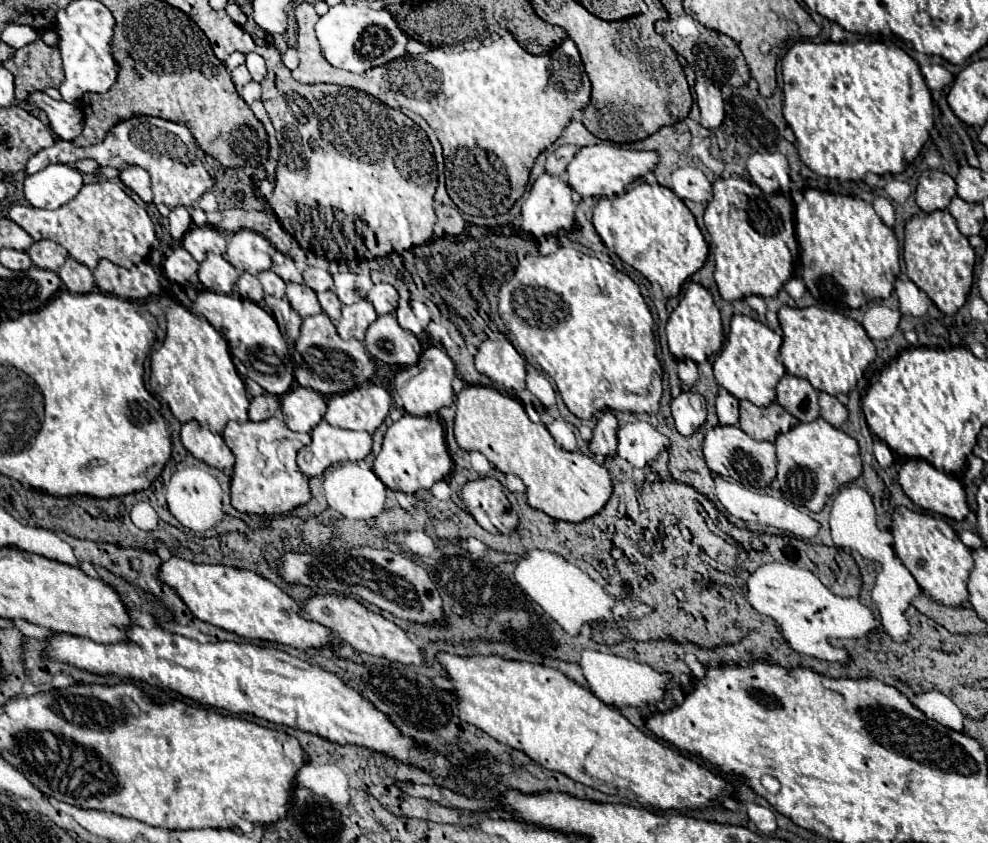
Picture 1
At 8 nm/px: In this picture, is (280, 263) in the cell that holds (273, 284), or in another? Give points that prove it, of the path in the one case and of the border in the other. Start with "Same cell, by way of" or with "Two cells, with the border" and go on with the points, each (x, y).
Two cells, with the border (271, 269), (275, 273), (278, 273), (278, 276), (281, 276), (282, 280), (284, 280), (285, 283)

